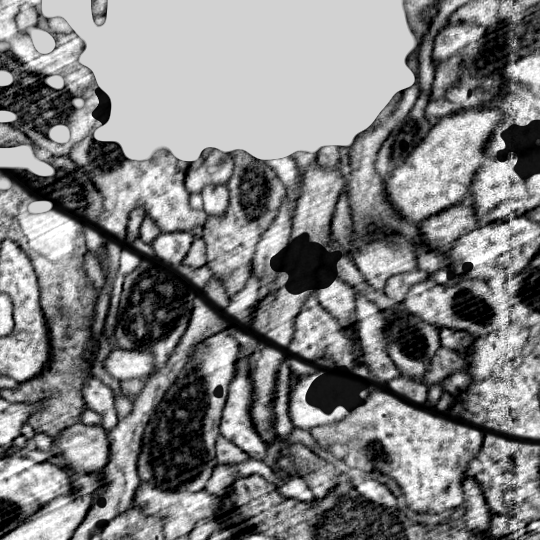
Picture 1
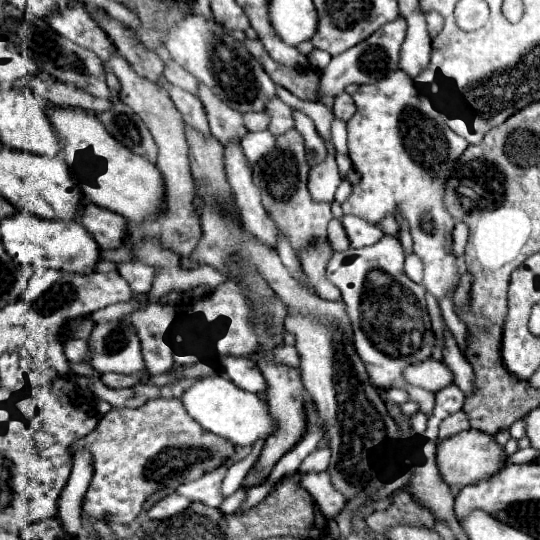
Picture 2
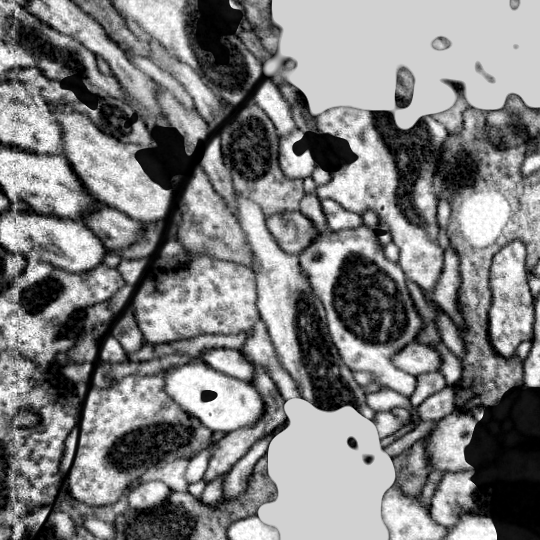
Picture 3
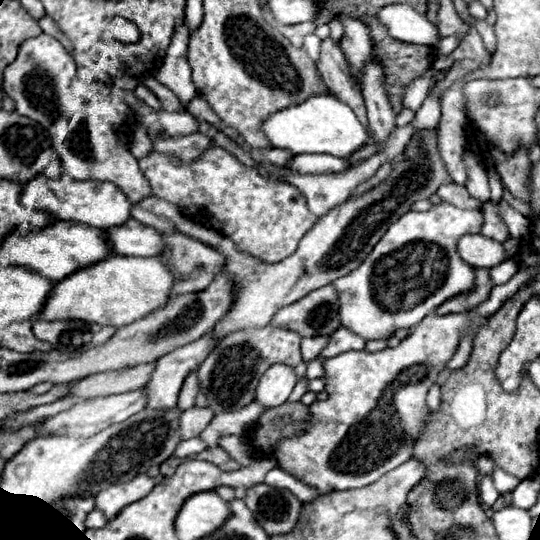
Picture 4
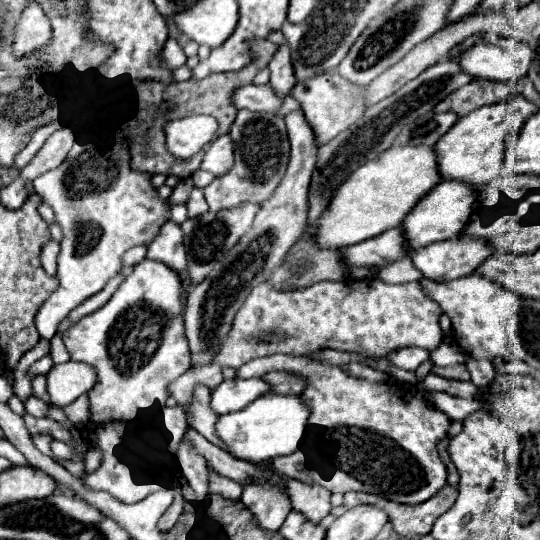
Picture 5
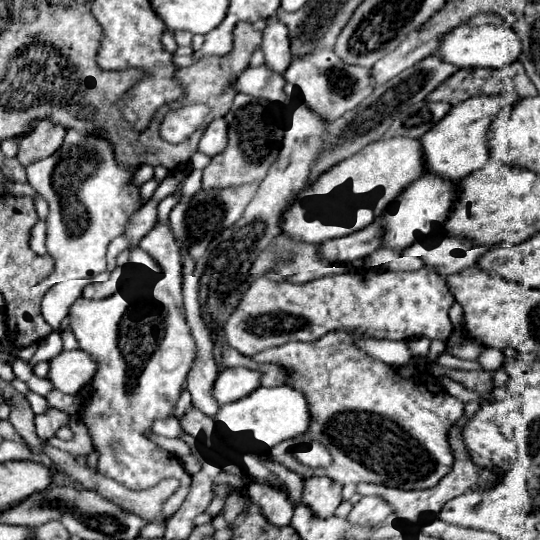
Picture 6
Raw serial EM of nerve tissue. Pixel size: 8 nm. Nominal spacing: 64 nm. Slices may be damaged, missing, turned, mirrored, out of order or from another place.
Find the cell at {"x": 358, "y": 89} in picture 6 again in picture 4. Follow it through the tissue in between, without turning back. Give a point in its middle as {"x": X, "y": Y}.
{"x": 163, "y": 385}

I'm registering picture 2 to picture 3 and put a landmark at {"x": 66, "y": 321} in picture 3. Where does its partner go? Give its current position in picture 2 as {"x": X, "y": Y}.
{"x": 72, "y": 328}

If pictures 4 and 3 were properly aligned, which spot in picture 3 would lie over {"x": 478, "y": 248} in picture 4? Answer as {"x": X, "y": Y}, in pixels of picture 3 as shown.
{"x": 426, "y": 362}

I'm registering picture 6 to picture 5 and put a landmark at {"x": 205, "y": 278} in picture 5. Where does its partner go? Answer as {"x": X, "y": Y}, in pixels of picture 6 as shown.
{"x": 198, "y": 266}

